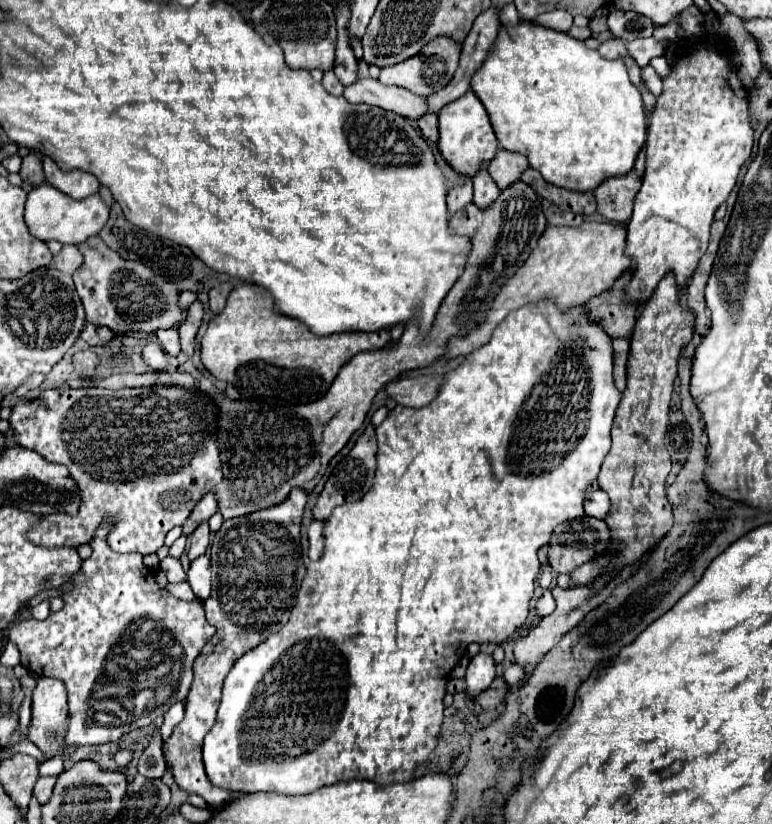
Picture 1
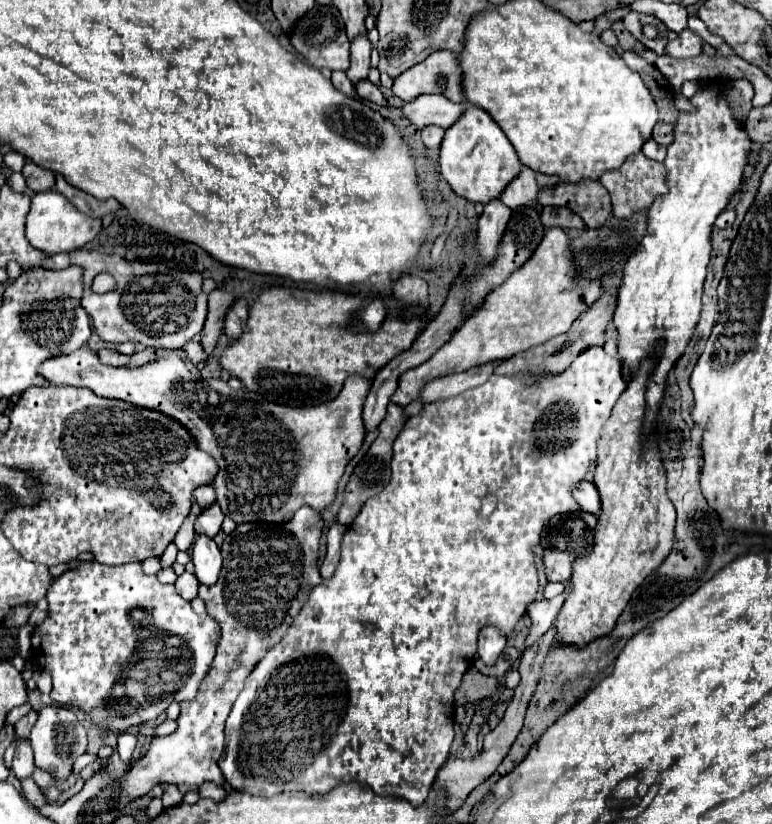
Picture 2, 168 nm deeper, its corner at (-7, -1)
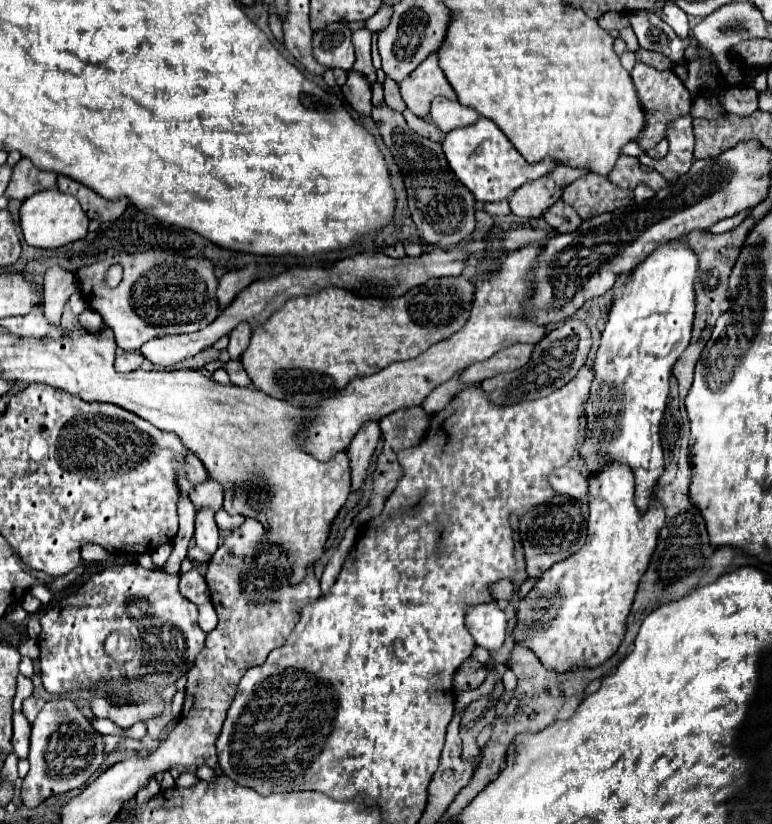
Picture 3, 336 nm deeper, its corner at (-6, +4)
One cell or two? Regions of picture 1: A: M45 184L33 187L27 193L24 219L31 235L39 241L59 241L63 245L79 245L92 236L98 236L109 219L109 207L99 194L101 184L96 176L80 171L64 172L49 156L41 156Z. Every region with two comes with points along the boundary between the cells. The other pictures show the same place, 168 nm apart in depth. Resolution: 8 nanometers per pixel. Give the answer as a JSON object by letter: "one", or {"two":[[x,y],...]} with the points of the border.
{"A":{"two":[[45,183],[62,190],[70,197],[78,200],[86,198],[91,194],[98,194]]}}

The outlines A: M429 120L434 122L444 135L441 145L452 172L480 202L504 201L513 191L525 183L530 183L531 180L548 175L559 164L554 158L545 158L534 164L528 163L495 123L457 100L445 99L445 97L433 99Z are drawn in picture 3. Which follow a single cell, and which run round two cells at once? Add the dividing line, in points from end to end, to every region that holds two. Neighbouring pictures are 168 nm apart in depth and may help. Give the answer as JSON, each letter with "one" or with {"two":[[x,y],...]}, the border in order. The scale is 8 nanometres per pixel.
{"A":{"two":[[480,115],[471,124],[454,128],[444,135]]}}

